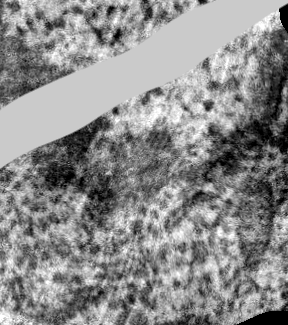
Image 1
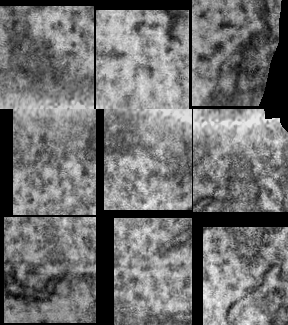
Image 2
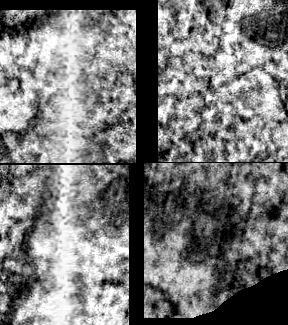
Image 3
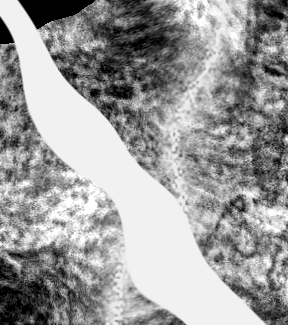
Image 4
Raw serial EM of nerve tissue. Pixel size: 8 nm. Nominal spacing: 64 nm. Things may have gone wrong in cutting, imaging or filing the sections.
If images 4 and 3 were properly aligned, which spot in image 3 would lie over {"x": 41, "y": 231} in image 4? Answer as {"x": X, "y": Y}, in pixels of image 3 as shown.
{"x": 199, "y": 84}

